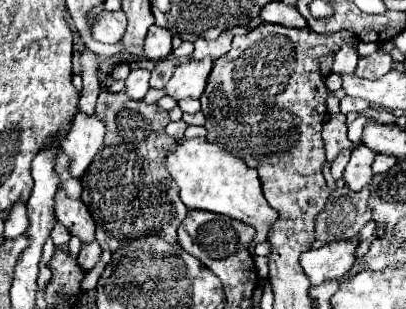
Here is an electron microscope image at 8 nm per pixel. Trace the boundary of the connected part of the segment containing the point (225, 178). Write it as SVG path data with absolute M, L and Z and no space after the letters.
M183 137L177 141L177 147L167 155L167 171L179 187L181 201L189 209L203 209L253 225L256 235L249 246L252 252L257 243L267 240L267 231L271 223L277 219L277 211L269 207L269 203L265 201L257 171L247 167L243 159L225 153L221 147L211 145L201 137Z

